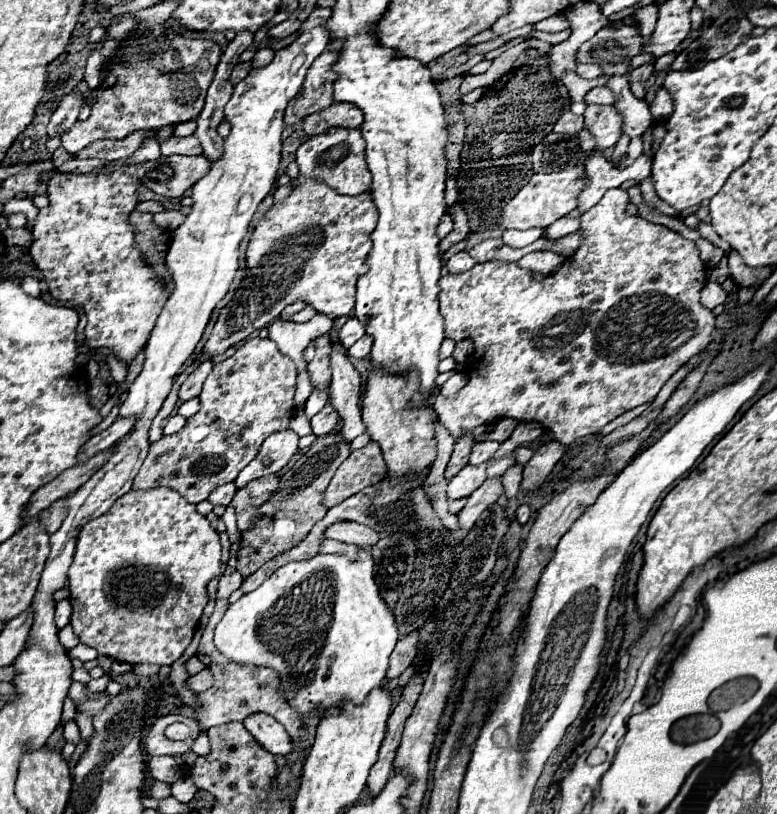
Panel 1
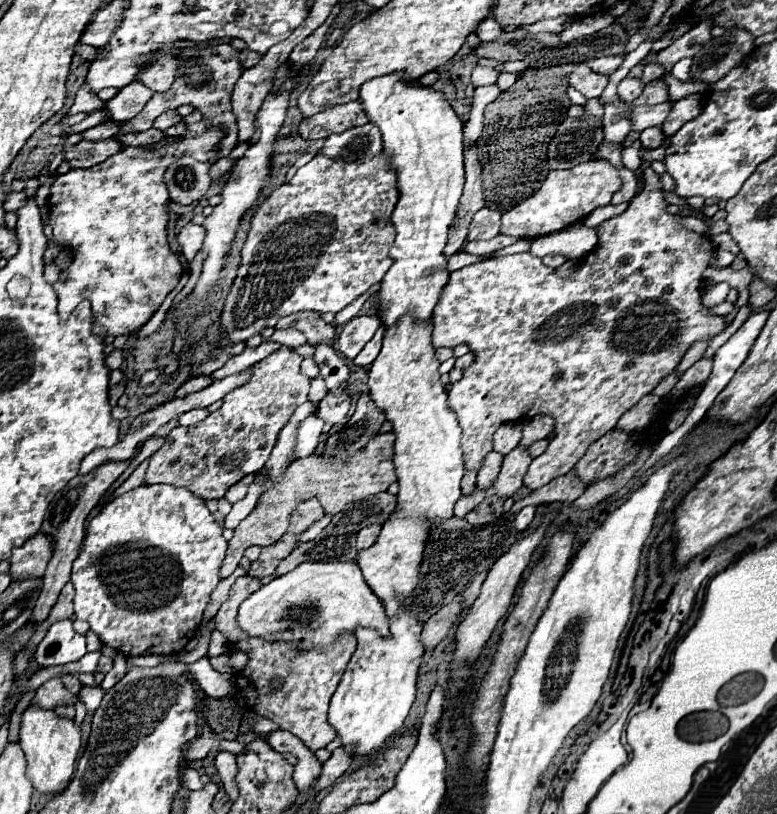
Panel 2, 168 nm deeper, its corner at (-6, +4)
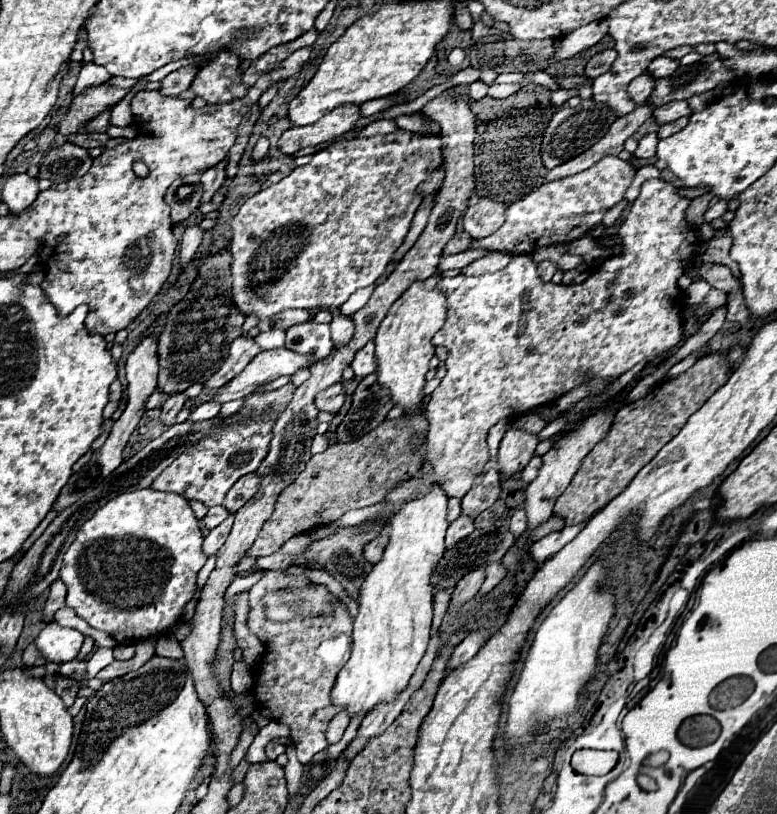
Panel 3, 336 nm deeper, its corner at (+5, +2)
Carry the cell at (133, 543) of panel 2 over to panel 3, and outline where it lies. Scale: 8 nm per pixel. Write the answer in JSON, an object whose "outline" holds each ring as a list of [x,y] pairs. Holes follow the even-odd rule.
{"outline":[[[153,488],[119,494],[81,526],[65,554],[59,572],[59,578],[67,586],[65,604],[87,620],[89,626],[107,632],[119,644],[135,644],[143,638],[165,636],[181,618],[183,606],[193,598],[197,574],[207,562],[201,544],[203,534],[199,520],[183,496]]]}

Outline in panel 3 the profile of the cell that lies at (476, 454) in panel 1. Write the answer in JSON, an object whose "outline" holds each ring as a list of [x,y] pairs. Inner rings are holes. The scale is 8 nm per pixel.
{"outline":[[[489,468],[477,482],[475,486],[463,496],[461,510],[469,518],[477,518],[481,512],[491,508],[501,492],[501,476],[495,468]]]}

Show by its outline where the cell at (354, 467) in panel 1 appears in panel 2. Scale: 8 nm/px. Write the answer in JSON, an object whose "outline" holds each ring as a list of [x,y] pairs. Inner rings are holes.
{"outline":[[[386,432],[386,434],[374,436],[366,444],[366,448],[362,448],[348,462],[322,460],[320,456],[308,456],[308,458],[300,458],[294,464],[290,464],[290,468],[286,468],[286,474],[282,474],[282,478],[278,478],[274,488],[266,490],[258,498],[256,508],[234,530],[234,536],[228,542],[224,564],[220,568],[220,576],[226,578],[238,568],[238,564],[244,556],[244,550],[248,546],[252,546],[252,544],[258,544],[258,546],[274,544],[286,532],[290,512],[296,508],[296,504],[300,500],[318,496],[325,514],[334,516],[350,502],[358,502],[358,500],[364,500],[370,494],[378,494],[378,492],[388,490],[388,486],[392,482],[396,482],[396,474],[394,474],[392,458],[382,458],[382,456],[392,456],[392,444],[394,444],[394,434]]]}

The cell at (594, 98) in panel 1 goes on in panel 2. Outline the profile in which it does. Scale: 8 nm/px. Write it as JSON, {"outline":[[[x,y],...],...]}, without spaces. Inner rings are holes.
{"outline":[[[624,78],[620,84],[618,84],[618,96],[622,98],[622,102],[632,102],[634,98],[638,98],[638,94],[642,92],[644,84],[640,84],[636,78]]]}

